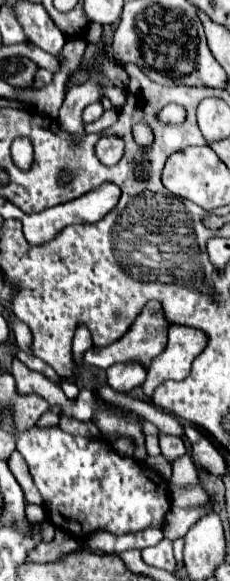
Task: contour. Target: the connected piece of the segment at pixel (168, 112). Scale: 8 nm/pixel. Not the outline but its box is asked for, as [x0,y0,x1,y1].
[158,105,184,123]

